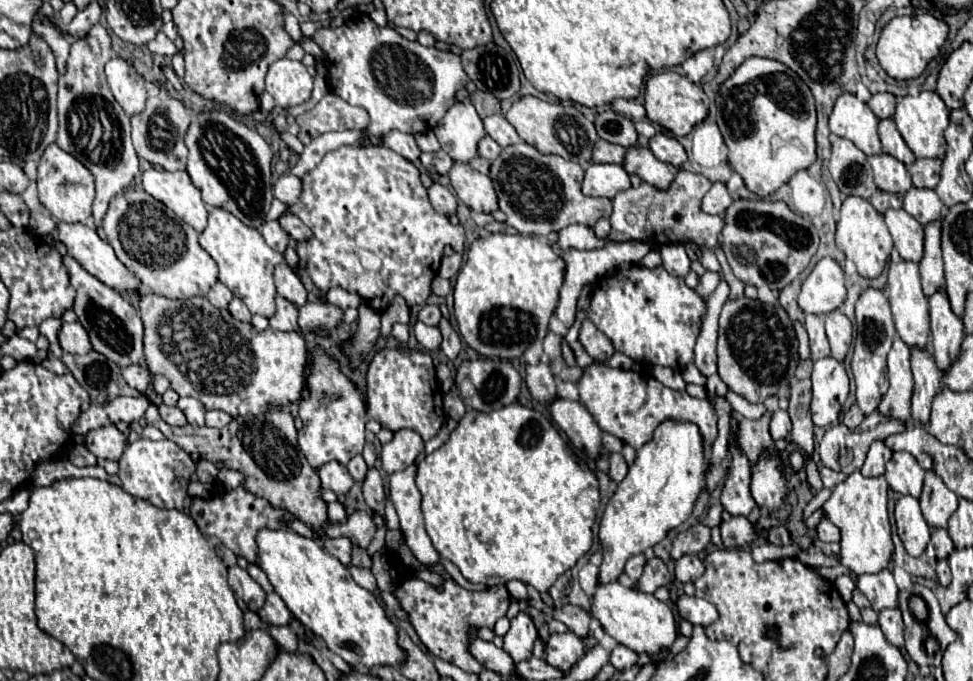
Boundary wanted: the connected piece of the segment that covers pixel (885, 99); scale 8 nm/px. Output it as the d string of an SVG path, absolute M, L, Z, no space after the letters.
M874 94L868 102L870 110L882 120L882 118L894 118L896 98L892 94Z

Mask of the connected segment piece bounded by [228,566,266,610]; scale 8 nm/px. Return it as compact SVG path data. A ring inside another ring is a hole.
M232 566L228 570L228 584L232 586L234 594L238 598L242 598L246 602L246 606L250 610L260 610L264 606L264 600L266 600L266 592L262 590L260 584L256 584L246 570L238 568L238 566Z

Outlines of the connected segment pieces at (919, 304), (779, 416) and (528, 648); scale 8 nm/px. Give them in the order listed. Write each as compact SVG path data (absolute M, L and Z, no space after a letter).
M904 260L890 262L886 296L888 296L890 306L892 306L892 316L894 316L898 336L910 348L926 348L928 346L928 334L930 334L930 318L928 318L928 298L924 296L922 286L920 286L918 264L904 262Z
M776 410L772 414L772 420L770 420L770 436L772 440L780 440L780 438L786 438L786 434L790 434L790 416L786 410Z
M520 612L510 620L510 630L504 636L504 650L514 658L514 662L528 660L532 654L532 644L538 638L536 626L526 612Z

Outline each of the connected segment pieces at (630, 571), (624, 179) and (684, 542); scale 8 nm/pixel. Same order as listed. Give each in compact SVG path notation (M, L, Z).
M638 554L638 556L632 556L628 562L626 562L626 568L624 572L632 578L632 580L638 580L642 576L642 568L646 564L646 556L644 554Z
M590 162L590 166L586 168L582 182L582 192L586 196L614 198L620 190L628 190L628 188L630 188L630 178L620 164L610 166L610 164Z
M700 522L684 532L680 532L674 542L672 542L672 552L670 556L674 560L678 560L680 556L684 554L698 554L702 552L704 548L708 548L710 544L710 528L708 526L702 526Z

